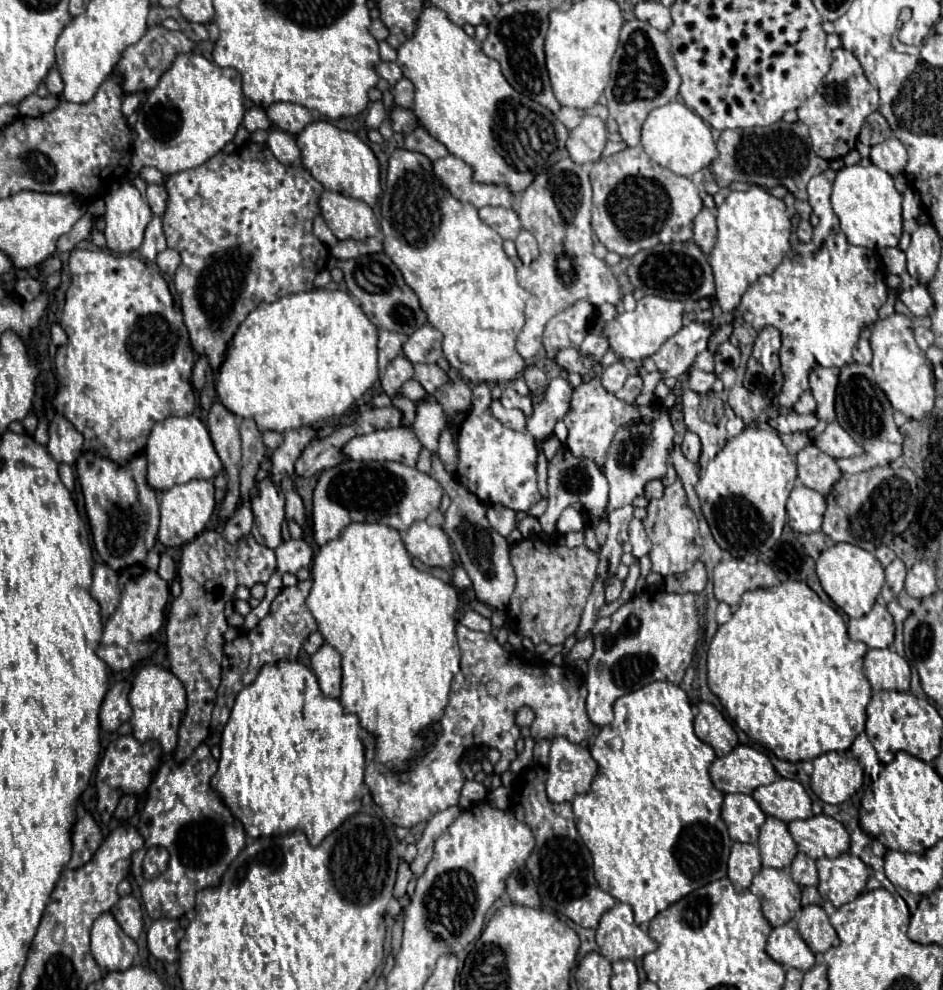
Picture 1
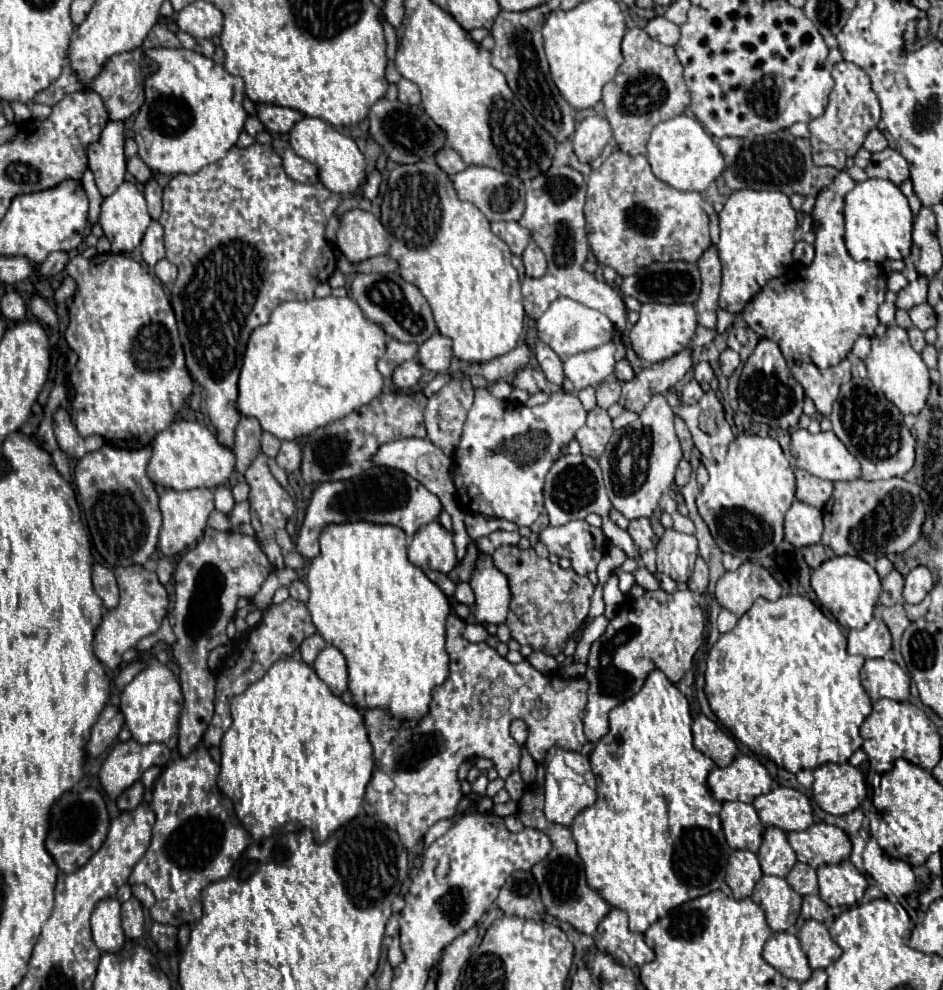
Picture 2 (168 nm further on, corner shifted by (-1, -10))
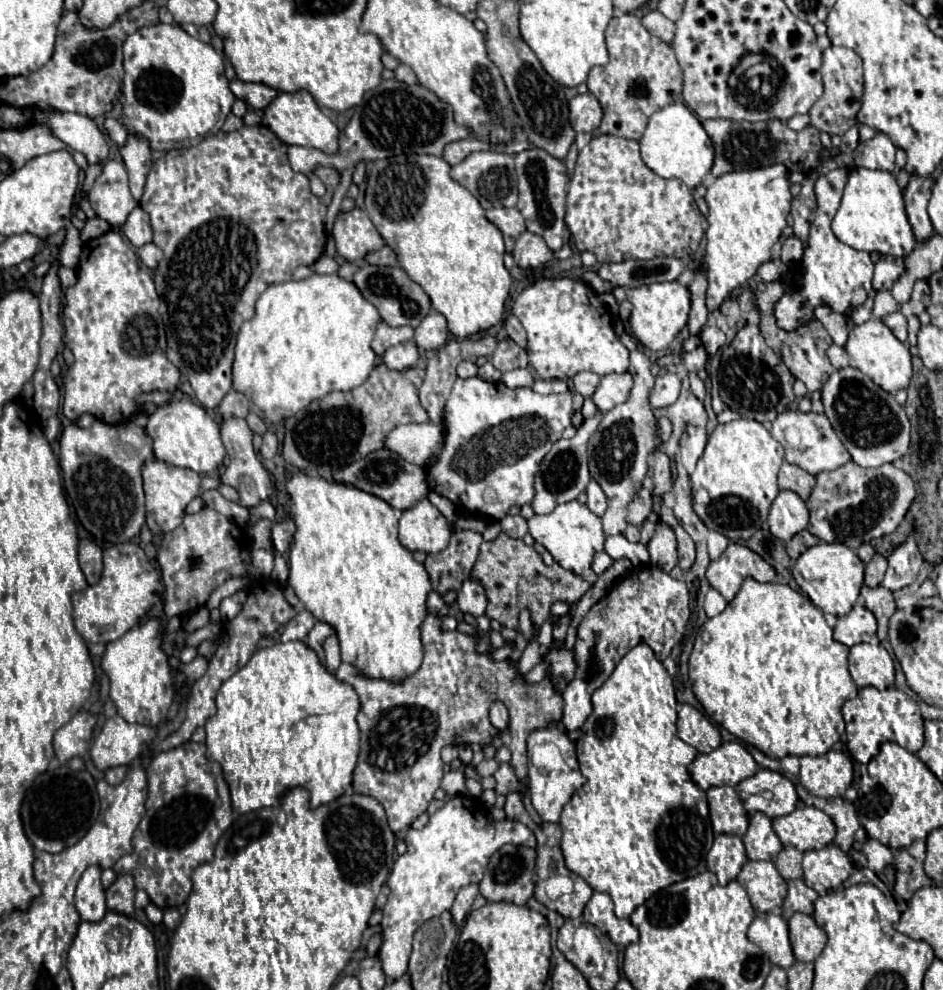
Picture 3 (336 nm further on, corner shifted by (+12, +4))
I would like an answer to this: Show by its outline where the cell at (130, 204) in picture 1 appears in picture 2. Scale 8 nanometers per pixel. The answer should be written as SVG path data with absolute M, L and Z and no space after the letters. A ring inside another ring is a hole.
M124 181L102 203L100 225L114 253L132 253L150 225L146 199L134 183Z

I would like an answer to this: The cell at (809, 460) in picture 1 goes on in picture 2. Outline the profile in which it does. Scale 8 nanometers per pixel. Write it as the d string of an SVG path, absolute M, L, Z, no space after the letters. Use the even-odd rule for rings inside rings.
M796 469L794 475L796 475L796 499L822 509L824 503L832 495L832 485L834 483L826 481L826 479L820 479L820 477L804 471L804 469Z

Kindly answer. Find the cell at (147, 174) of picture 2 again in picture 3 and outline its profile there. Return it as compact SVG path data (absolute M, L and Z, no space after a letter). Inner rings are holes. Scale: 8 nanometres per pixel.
M107 117L105 123L103 123L103 129L105 129L105 133L107 133L117 145L123 145L123 141L127 139L127 127L125 127L123 123L119 123L117 119Z

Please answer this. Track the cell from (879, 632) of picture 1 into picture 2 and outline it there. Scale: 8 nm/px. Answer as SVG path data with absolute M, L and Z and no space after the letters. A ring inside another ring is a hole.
M872 619L860 631L848 631L848 653L866 659L884 657L892 647L892 637L882 619Z

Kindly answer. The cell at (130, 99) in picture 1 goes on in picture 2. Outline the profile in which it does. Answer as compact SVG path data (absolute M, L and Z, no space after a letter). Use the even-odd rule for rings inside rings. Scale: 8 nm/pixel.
M108 121L98 143L88 151L88 165L94 173L96 185L102 197L112 195L126 175L126 157L124 157L124 123Z

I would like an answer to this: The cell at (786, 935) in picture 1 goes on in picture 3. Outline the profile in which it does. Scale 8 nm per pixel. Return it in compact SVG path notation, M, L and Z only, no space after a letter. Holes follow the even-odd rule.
M773 913L757 915L749 925L747 937L761 947L761 951L769 957L773 965L787 969L795 963L795 957L789 945L787 921L781 915L773 915Z

